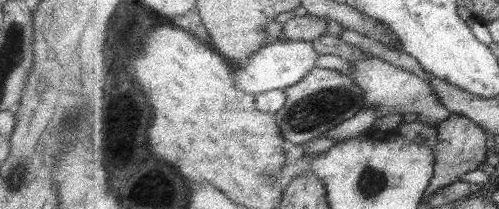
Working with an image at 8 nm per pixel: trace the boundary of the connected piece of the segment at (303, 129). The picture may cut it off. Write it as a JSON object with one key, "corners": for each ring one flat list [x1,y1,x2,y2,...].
{"corners":[[313,68,310,73,300,80,300,83,285,89,288,99,284,107,275,114,282,135,287,143,303,144,314,139,318,133,326,133,346,119,354,117,364,107,364,90,356,84,350,75,337,70]]}

